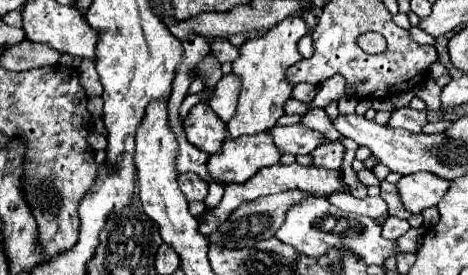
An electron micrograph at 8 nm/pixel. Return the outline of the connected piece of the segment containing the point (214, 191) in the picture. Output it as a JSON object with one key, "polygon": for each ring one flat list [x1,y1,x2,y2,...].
{"polygon":[[209,184,209,194,205,196,205,206,207,208,213,208,213,206,217,206,219,202,221,202,221,196,223,196,223,186,219,186,219,184]]}

